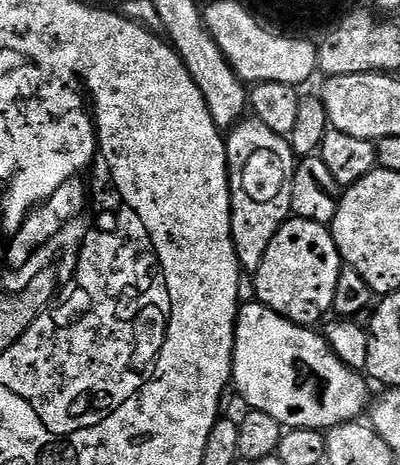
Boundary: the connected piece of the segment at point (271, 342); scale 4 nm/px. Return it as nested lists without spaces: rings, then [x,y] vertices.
[[[245,303],[236,315],[232,355],[232,384],[248,403],[247,407],[270,414],[270,418],[288,430],[327,430],[359,421],[370,404],[369,381],[342,363],[320,332],[295,324],[264,304],[251,303]]]

